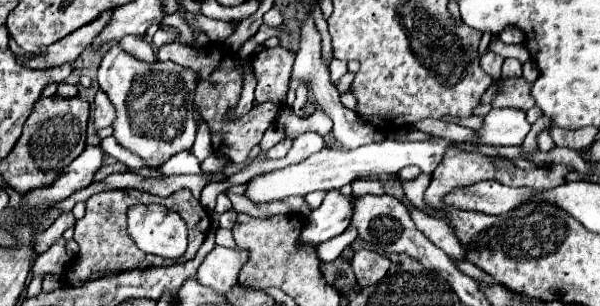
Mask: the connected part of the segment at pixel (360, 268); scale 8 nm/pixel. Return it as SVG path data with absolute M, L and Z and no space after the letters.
M360 249L352 257L352 269L356 273L360 287L378 283L386 275L388 267L390 267L390 261L384 255L370 249Z

